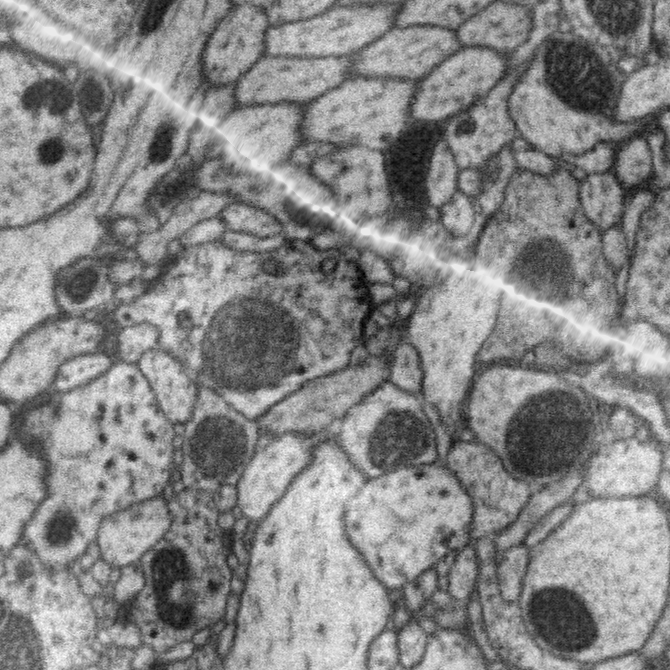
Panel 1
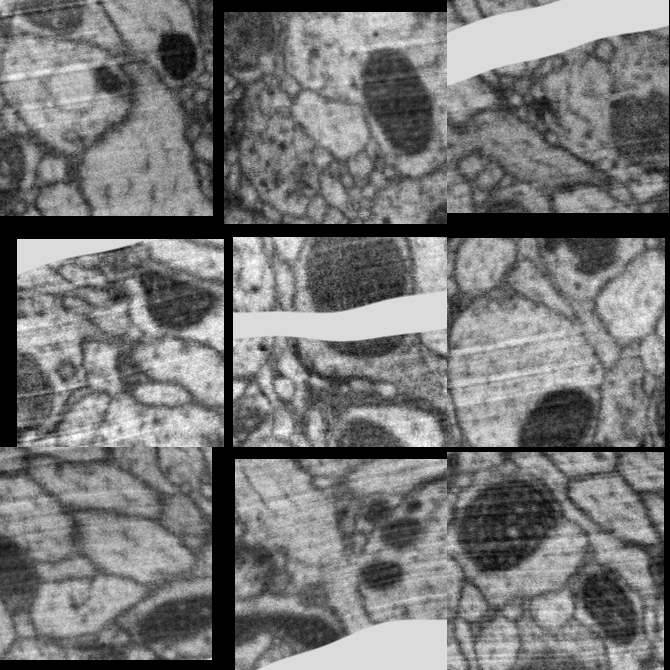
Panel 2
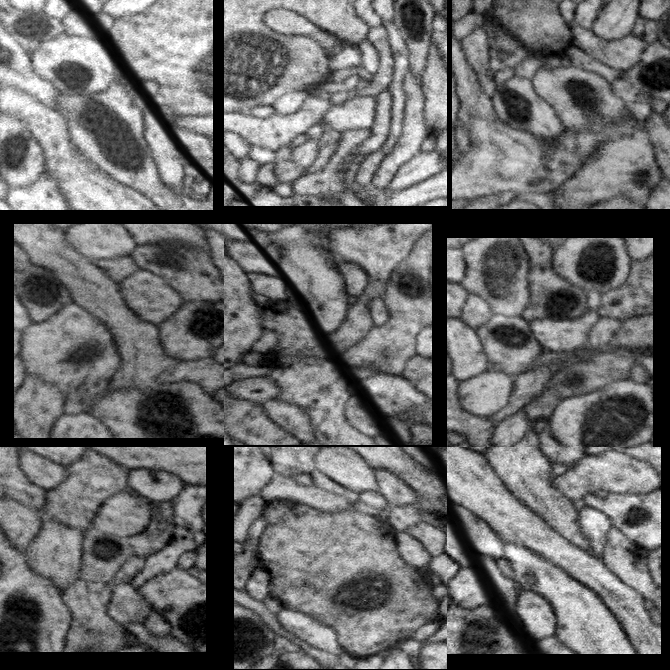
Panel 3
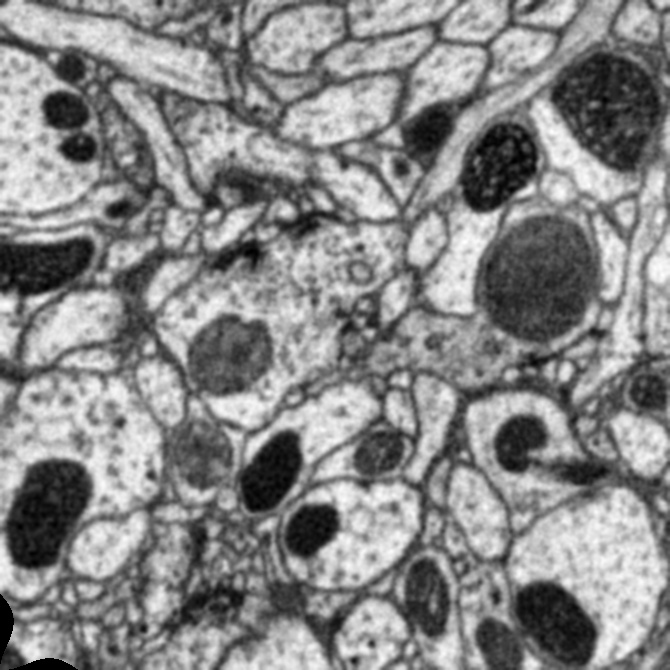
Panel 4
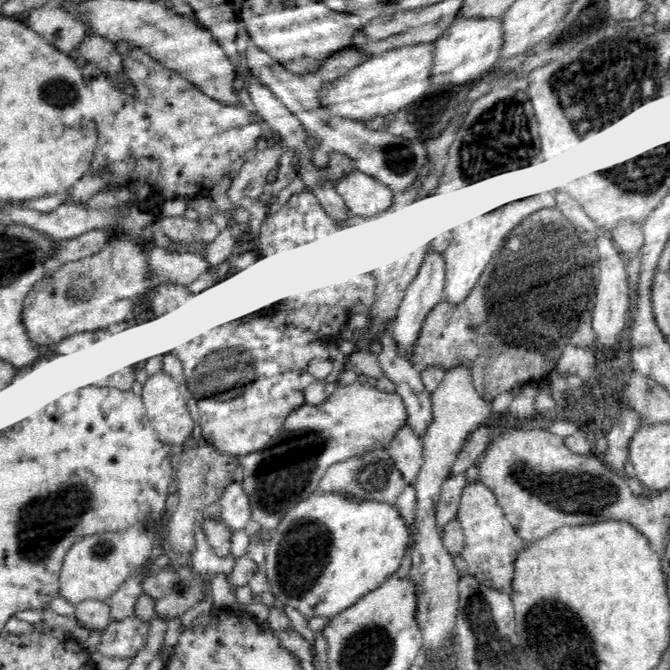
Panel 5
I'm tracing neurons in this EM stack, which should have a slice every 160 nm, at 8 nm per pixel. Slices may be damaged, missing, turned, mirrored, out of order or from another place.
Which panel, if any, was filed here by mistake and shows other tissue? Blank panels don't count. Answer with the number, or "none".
3

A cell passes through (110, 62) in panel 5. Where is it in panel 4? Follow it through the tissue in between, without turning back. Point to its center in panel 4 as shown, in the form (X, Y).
(171, 171)

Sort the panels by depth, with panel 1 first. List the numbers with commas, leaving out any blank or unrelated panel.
1, 2, 4, 5

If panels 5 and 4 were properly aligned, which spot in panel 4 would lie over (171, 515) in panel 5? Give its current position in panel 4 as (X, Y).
(165, 502)

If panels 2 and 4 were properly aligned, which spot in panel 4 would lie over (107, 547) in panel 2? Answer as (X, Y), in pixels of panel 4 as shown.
(325, 126)

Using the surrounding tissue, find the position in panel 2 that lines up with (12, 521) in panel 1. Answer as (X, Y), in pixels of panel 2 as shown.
(445, 105)

